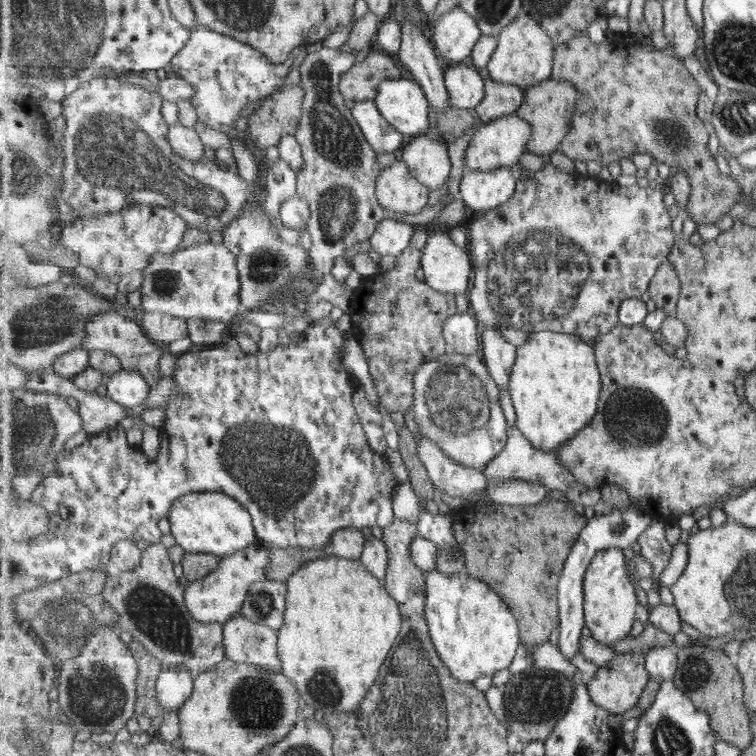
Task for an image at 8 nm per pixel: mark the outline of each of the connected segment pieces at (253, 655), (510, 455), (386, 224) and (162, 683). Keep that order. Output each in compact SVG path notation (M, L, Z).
M239 614L222 624L227 659L251 663L271 671L283 671L278 652L278 631L263 623L253 622Z
M517 426L509 429L508 443L503 451L499 455L495 456L489 464L482 469L485 473L489 484L495 483L495 481L509 481L509 479L523 479L525 481L531 481L534 483L547 486L551 490L561 490L567 495L568 501L571 501L573 505L578 508L581 504L585 506L593 506L596 502L599 502L601 498L601 489L591 488L583 481L579 481L573 474L571 469L567 469L567 466L563 465L563 461L557 457L557 452L545 450L539 450L536 446L521 433Z
M389 218L381 220L375 233L370 237L370 244L380 256L399 257L409 248L416 228L413 224Z
M173 665L163 670L157 682L157 699L165 712L180 710L195 688L196 676L185 665Z

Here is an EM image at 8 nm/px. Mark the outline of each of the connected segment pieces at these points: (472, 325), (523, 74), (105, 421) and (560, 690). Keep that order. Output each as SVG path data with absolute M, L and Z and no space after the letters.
M463 313L449 316L443 323L443 338L447 344L447 356L449 352L459 352L461 355L477 355L479 344L478 320L472 314Z
M525 10L520 11L516 19L501 31L498 38L499 45L488 64L490 78L495 82L503 82L527 90L545 82L553 74L556 41Z
M95 391L84 393L79 400L79 411L83 430L90 436L115 428L119 419L125 416L125 408L107 394L99 396Z
M543 669L539 674L522 672L511 675L503 687L503 700L506 721L510 725L513 738L524 743L544 741L569 710L569 705L575 697L575 686L573 680L559 671L545 672Z

